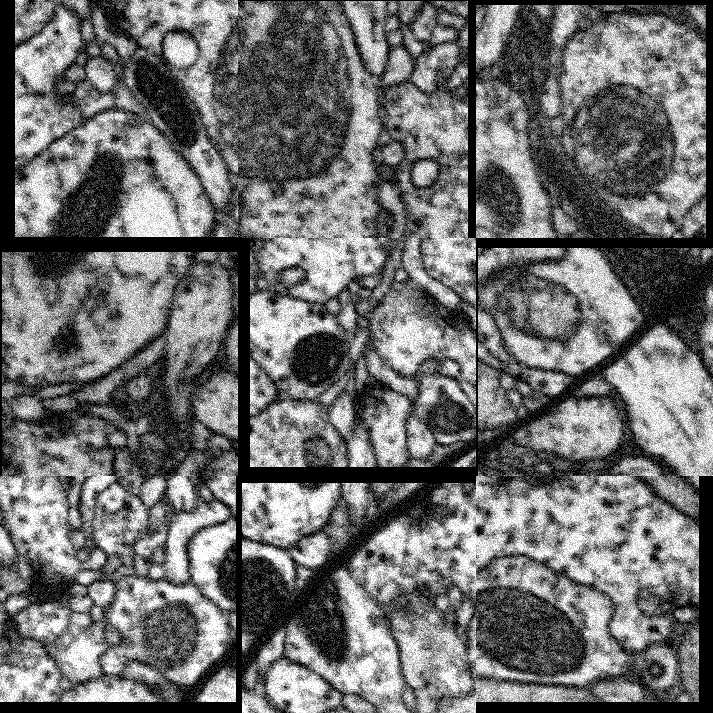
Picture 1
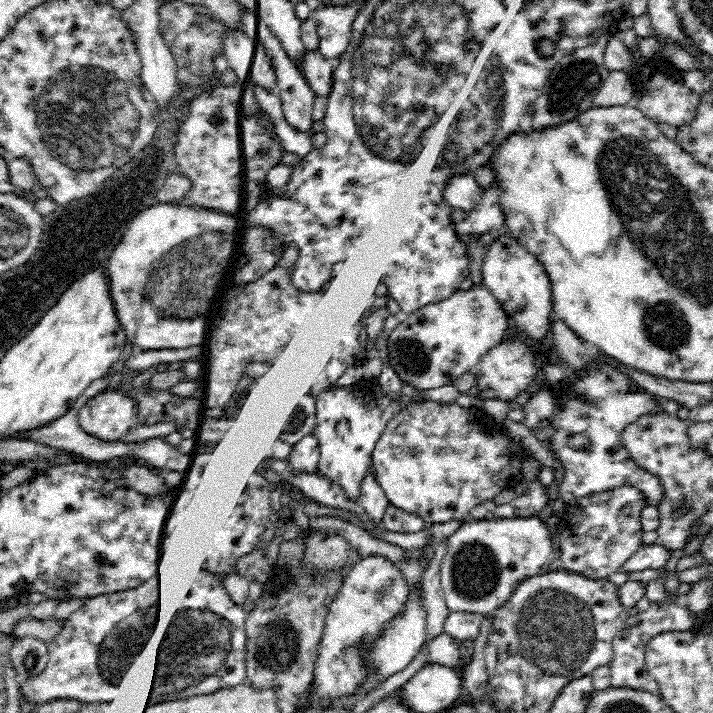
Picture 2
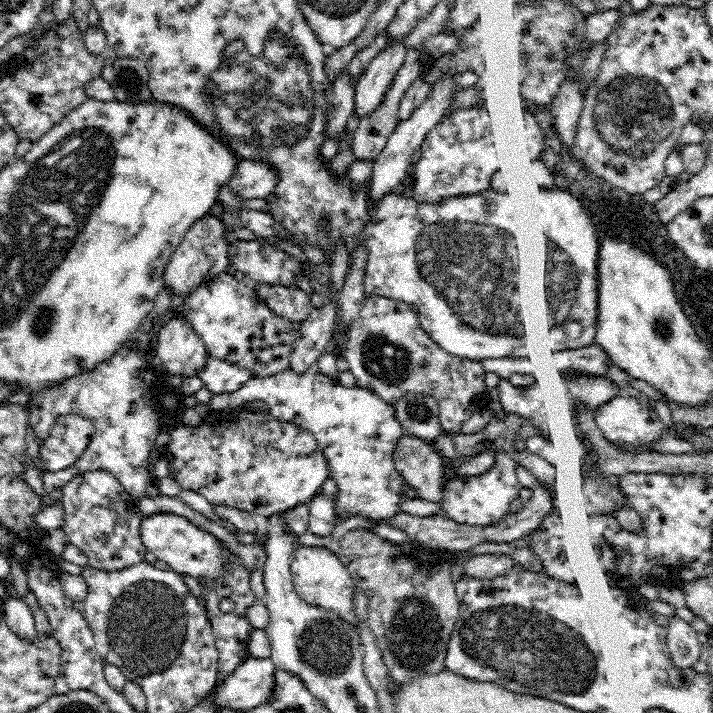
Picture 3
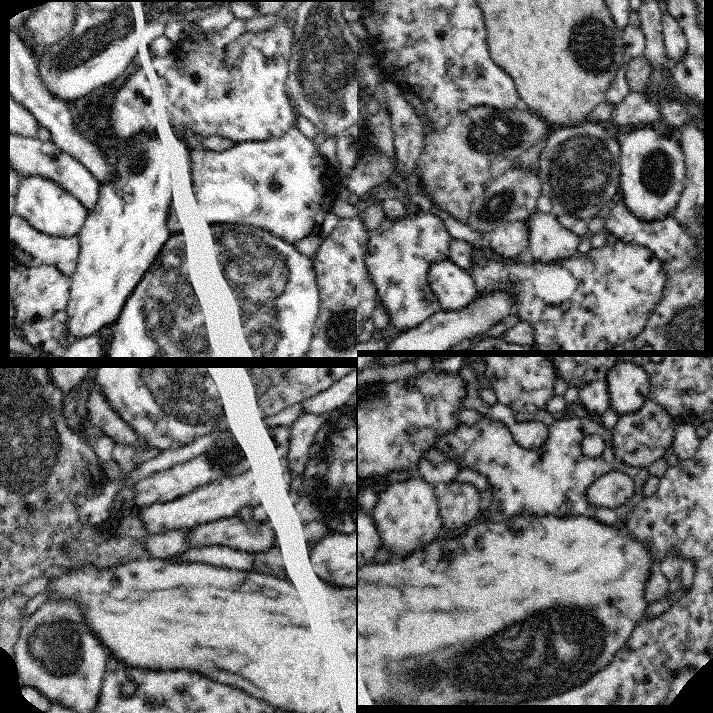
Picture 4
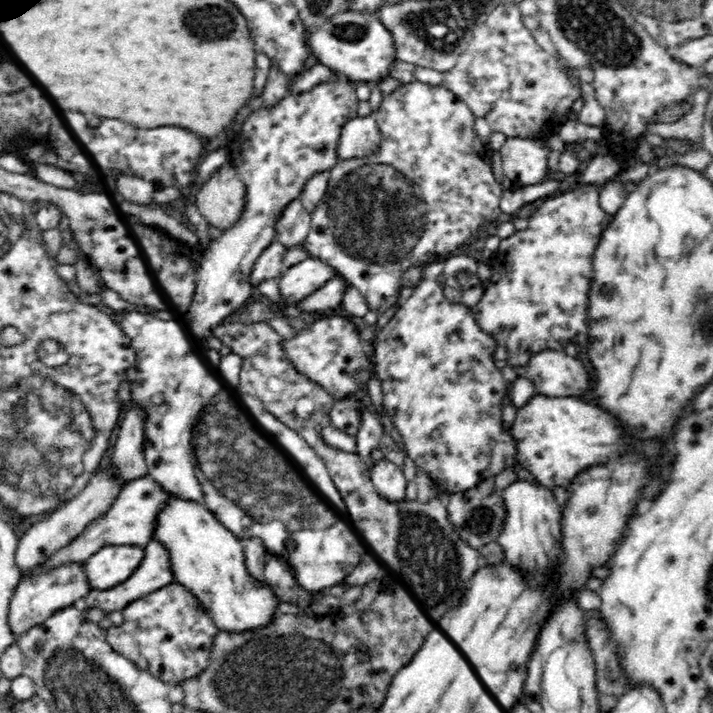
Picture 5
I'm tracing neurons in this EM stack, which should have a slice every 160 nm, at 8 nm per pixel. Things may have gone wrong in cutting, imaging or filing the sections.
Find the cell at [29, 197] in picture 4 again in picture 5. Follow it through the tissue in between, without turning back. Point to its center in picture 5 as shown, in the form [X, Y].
[110, 566]

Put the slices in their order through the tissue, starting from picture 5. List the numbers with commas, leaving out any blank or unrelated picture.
5, 4, 3, 2, 1

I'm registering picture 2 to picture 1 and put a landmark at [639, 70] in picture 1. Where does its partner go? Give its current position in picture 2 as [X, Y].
[62, 54]

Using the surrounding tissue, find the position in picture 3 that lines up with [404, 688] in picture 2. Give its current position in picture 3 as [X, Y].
[292, 687]

